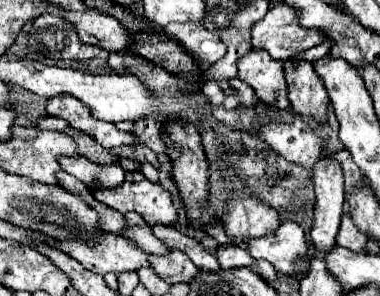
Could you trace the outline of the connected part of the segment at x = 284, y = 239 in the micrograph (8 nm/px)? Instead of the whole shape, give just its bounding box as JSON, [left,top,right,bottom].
[245,221,309,279]

